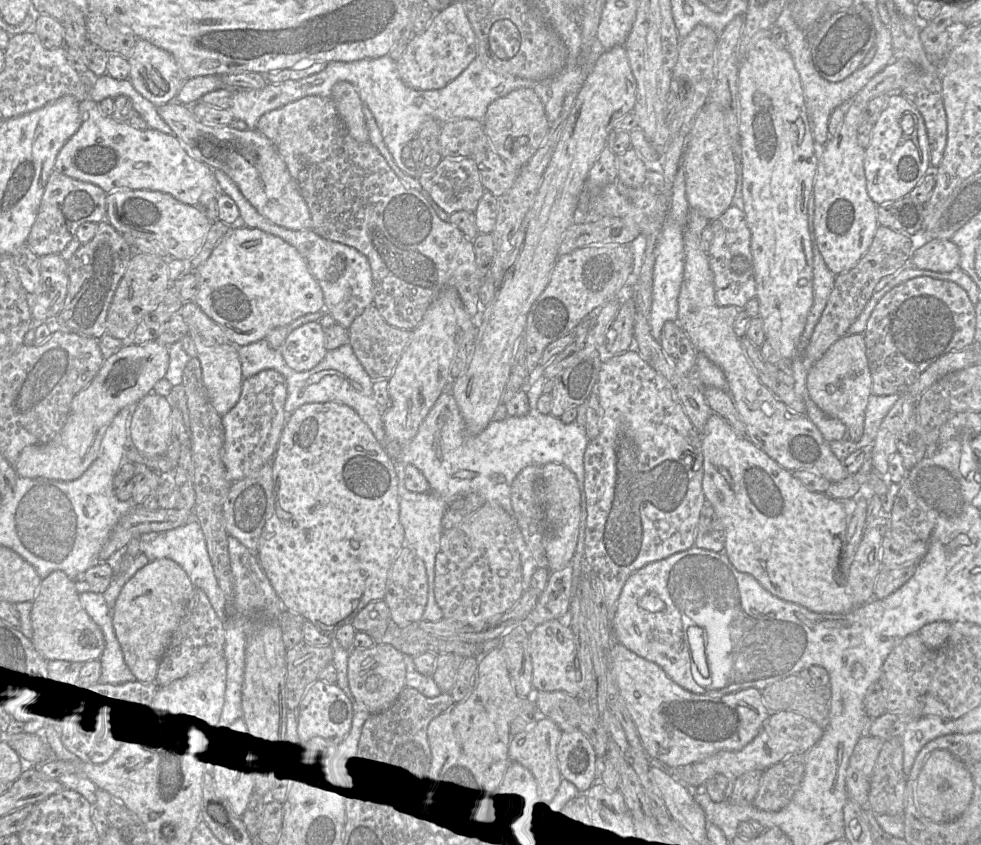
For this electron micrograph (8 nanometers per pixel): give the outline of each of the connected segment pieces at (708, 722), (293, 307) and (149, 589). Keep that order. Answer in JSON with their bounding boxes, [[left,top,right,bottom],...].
[[609,641,771,769],[193,224,325,347],[111,558,194,684]]

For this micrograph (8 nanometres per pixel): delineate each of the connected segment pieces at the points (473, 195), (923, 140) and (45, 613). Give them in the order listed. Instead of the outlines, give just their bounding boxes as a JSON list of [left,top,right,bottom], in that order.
[[418,157,485,215],[864,93,933,206],[31,571,106,663]]

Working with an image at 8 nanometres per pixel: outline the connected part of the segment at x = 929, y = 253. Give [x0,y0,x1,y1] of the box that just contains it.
[909,239,960,273]

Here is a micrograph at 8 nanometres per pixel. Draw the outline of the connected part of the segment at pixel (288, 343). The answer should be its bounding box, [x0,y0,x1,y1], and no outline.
[281,321,326,372]

